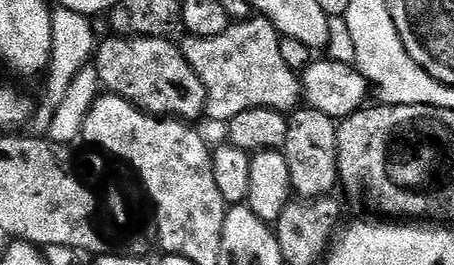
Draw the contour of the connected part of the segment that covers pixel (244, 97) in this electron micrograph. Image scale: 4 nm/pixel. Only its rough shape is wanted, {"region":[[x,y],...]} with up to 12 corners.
{"region":[[263,16],[179,43],[207,117],[301,105],[302,82]]}

